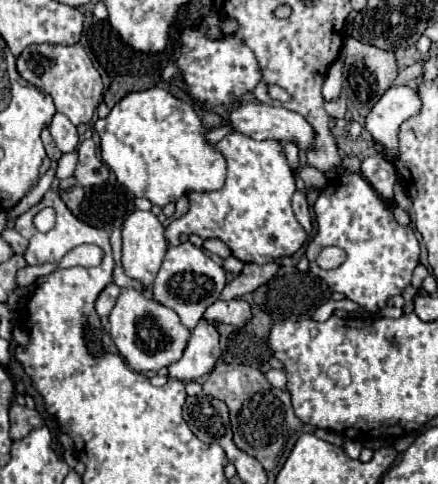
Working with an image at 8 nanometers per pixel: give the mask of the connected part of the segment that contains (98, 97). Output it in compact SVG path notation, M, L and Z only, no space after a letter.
M49 44L29 46L17 58L17 72L29 84L51 94L57 112L65 114L75 126L87 124L93 118L95 108L103 100L101 76L93 68L93 62L89 60L89 56L81 44L73 44L73 46L49 46Z

